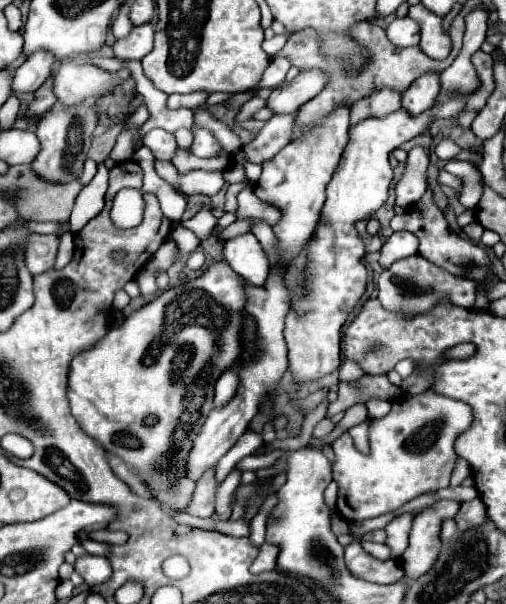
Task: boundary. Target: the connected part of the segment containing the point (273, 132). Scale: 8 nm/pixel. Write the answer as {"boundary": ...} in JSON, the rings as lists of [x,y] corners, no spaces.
{"boundary":[[[297,113],[293,115],[273,115],[267,125],[257,133],[257,137],[247,143],[243,149],[235,151],[231,167],[223,173],[227,183],[243,181],[243,159],[247,157],[251,163],[265,163],[265,159],[273,159],[281,147],[291,143],[297,125]]]}

